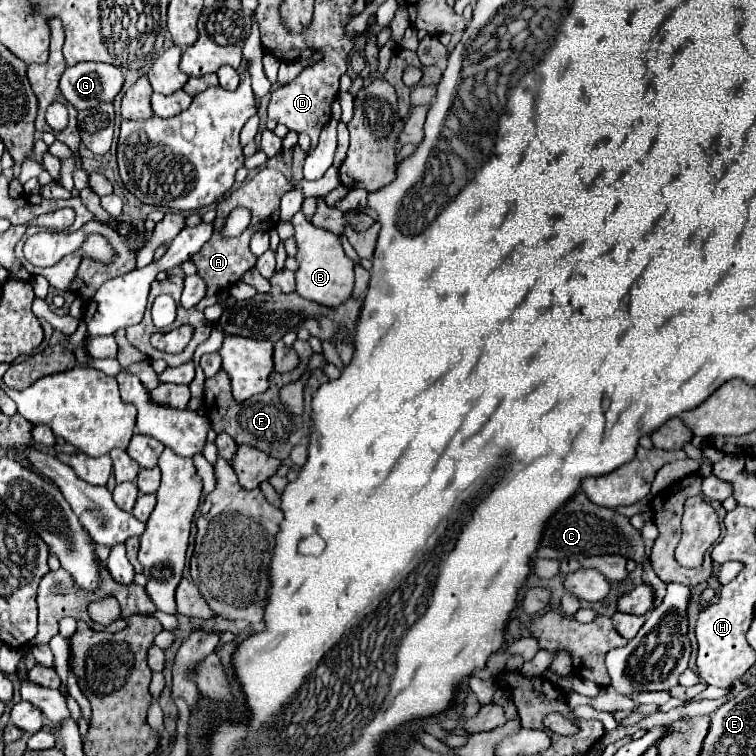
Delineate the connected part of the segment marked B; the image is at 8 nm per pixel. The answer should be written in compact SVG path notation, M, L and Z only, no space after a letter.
M296 213L292 217L292 225L294 225L294 239L296 239L296 261L298 261L298 269L296 269L296 293L304 299L316 301L320 305L326 305L330 309L340 307L342 303L348 301L352 287L354 287L354 263L352 259L348 259L344 255L342 243L338 239L338 235L314 227L312 223L306 221L306 217L302 213Z

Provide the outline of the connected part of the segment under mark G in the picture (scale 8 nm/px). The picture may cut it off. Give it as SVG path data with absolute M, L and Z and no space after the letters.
M78 63L68 67L60 79L64 99L78 111L92 109L98 103L114 101L124 85L120 67L106 63Z

